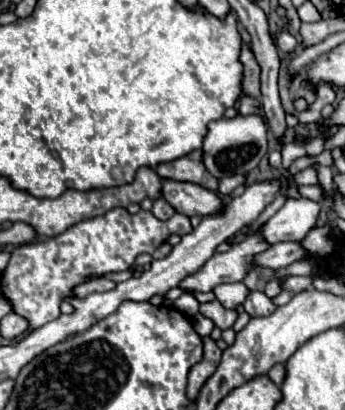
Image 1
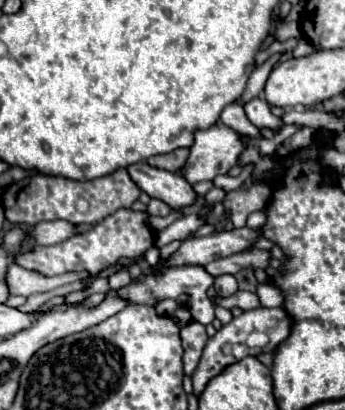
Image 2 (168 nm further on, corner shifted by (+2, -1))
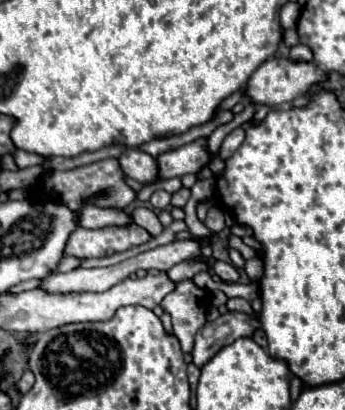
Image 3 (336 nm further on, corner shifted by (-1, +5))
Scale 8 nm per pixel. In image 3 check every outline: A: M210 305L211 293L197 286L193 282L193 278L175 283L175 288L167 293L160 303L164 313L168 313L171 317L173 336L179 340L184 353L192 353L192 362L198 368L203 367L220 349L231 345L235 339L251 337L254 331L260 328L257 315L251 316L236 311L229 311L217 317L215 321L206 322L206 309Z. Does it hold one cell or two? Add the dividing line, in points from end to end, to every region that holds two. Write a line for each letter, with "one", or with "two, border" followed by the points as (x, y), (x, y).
A: two, border (206, 322), (193, 337), (192, 352)

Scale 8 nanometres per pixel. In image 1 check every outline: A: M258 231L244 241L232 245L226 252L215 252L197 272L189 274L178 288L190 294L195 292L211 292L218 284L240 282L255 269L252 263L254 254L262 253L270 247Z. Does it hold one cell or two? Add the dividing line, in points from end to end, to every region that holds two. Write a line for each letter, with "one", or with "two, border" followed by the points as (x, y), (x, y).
A: one

